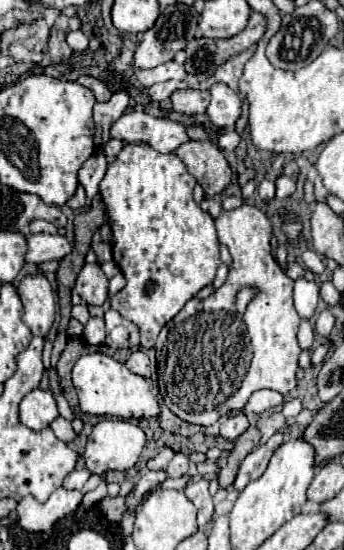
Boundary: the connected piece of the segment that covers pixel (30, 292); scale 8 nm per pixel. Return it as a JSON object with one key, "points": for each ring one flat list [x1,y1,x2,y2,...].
{"points":[[41,272,27,274,17,282,17,294,25,306,23,322,31,328,33,336,45,336,53,326,57,311,55,292,49,280]]}

